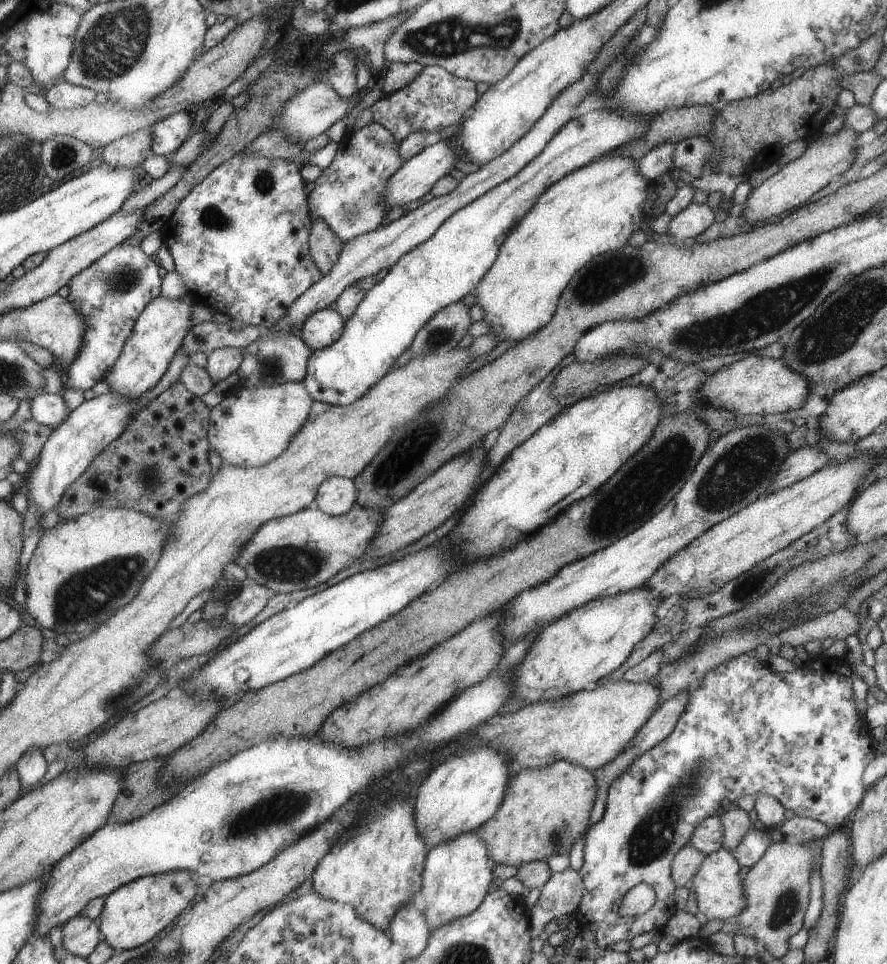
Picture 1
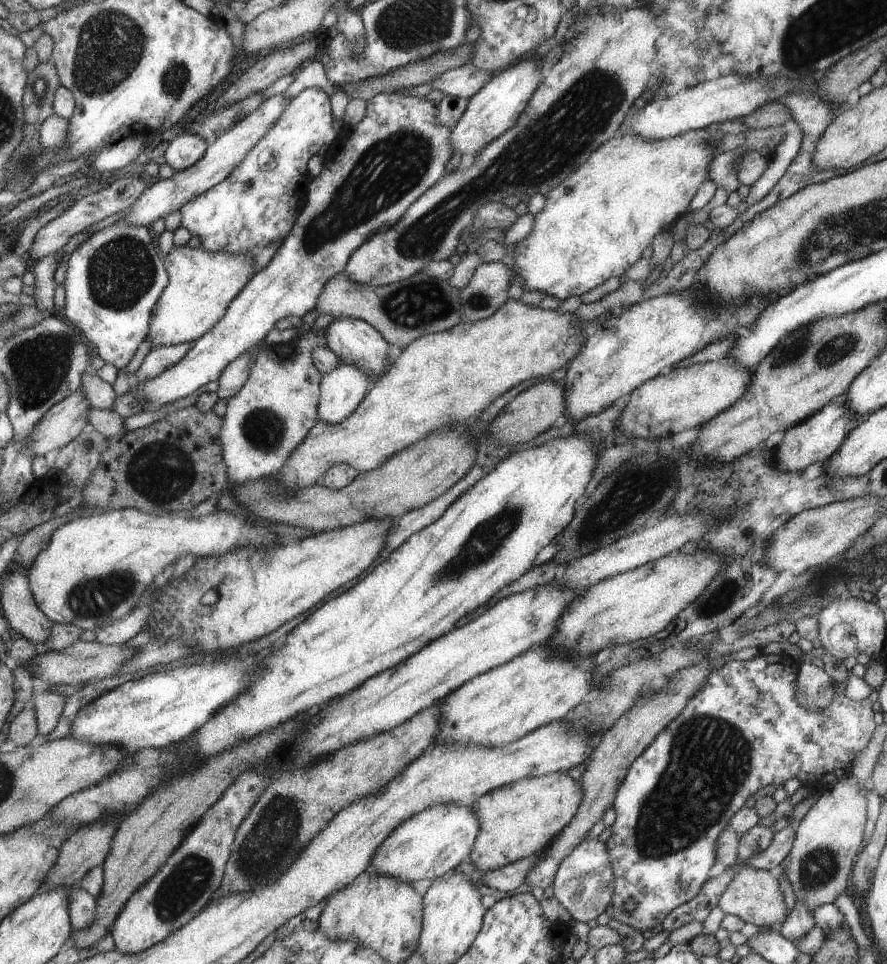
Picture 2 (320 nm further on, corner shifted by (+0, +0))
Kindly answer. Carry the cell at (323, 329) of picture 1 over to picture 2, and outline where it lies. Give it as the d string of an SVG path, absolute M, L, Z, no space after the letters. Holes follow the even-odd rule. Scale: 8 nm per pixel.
M347 316L332 318L325 328L325 346L333 352L333 355L338 356L339 361L349 362L357 366L359 370L363 370L365 374L369 374L373 378L371 385L391 366L387 360L387 348L389 348L387 342L373 326L355 318Z

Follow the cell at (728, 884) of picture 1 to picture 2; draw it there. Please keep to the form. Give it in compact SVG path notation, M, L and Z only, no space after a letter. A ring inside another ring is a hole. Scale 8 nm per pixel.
M741 866L735 876L731 876L731 882L727 890L723 890L719 898L719 909L723 914L737 916L747 928L769 927L771 924L781 924L789 914L785 914L783 894L779 890L777 875L762 869Z

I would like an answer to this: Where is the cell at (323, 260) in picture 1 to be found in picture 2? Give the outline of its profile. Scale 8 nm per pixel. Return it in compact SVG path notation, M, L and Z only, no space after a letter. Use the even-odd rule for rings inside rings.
M423 271L381 287L355 283L343 272L339 272L327 280L312 311L315 316L347 316L369 323L387 344L396 344L403 350L422 335L451 329L458 324L461 318L459 308L461 308L459 290L449 286L445 280L429 278Z

